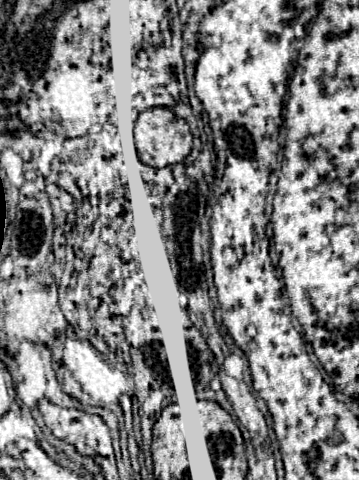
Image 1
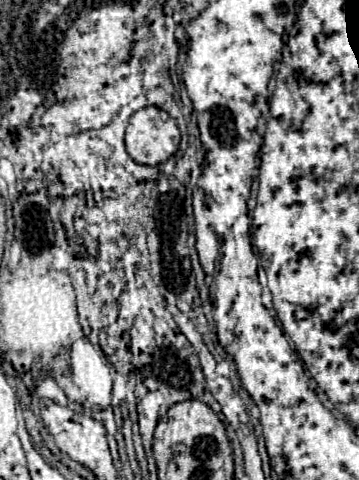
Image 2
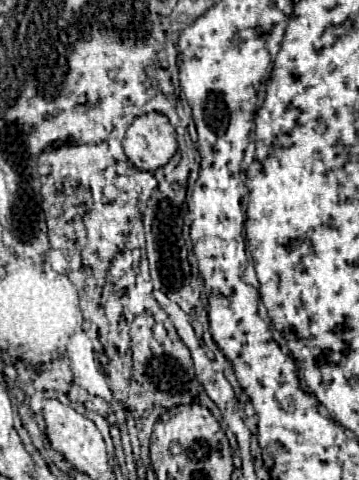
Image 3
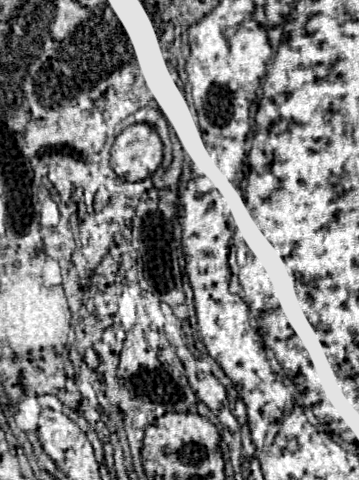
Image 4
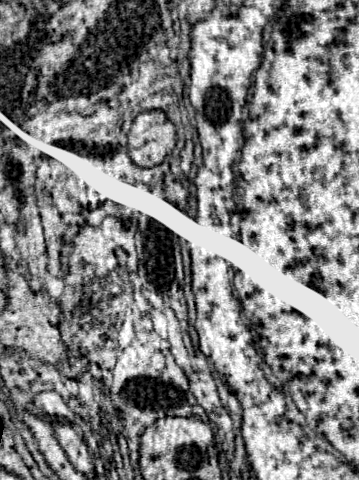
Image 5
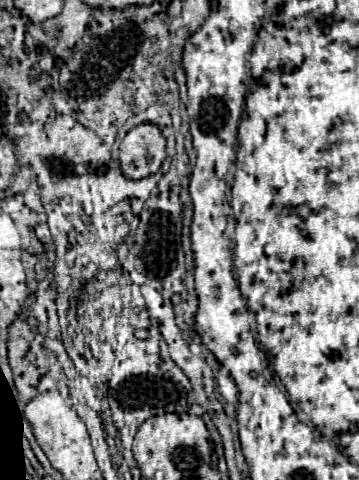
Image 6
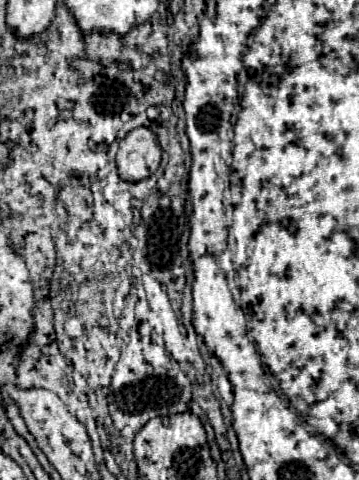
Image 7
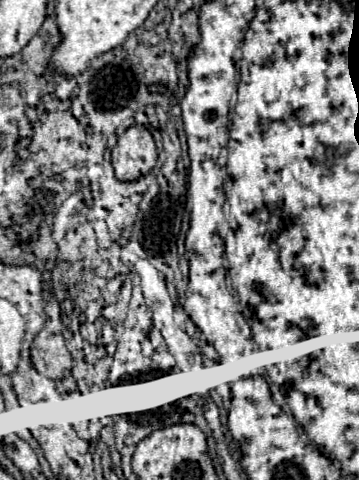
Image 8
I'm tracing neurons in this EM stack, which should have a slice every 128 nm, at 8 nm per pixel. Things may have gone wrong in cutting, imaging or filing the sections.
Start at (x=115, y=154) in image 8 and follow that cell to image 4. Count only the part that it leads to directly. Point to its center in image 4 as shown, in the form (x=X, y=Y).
(x=136, y=154)

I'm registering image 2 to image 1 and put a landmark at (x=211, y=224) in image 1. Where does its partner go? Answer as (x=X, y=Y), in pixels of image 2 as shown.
(x=200, y=224)

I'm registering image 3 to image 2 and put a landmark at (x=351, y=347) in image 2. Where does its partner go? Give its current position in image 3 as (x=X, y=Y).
(x=352, y=347)

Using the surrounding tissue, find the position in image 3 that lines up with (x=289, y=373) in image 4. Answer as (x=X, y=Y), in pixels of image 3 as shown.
(x=294, y=369)

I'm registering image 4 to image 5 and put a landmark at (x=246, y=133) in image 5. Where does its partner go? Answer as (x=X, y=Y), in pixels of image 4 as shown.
(x=248, y=133)

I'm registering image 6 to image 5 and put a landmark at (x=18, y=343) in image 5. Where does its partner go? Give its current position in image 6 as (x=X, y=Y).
(x=28, y=336)

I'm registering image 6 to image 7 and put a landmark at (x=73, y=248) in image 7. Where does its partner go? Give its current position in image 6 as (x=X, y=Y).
(x=73, y=251)

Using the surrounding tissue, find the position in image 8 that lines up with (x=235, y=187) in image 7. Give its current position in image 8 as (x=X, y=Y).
(x=234, y=183)

